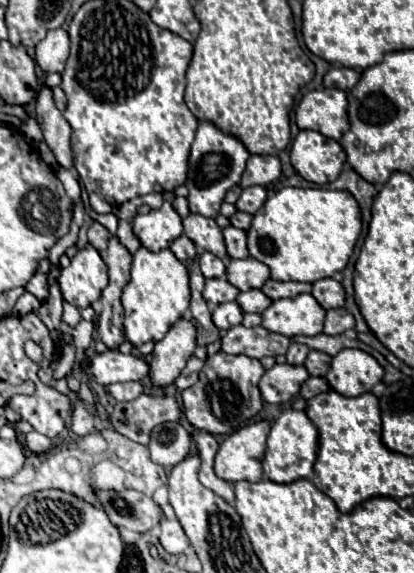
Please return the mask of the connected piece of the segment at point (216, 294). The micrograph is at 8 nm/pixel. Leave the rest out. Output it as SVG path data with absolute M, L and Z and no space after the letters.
M220 277L220 279L206 279L206 289L204 289L204 297L210 303L228 303L234 301L238 297L238 289L234 285L228 283L228 279Z

